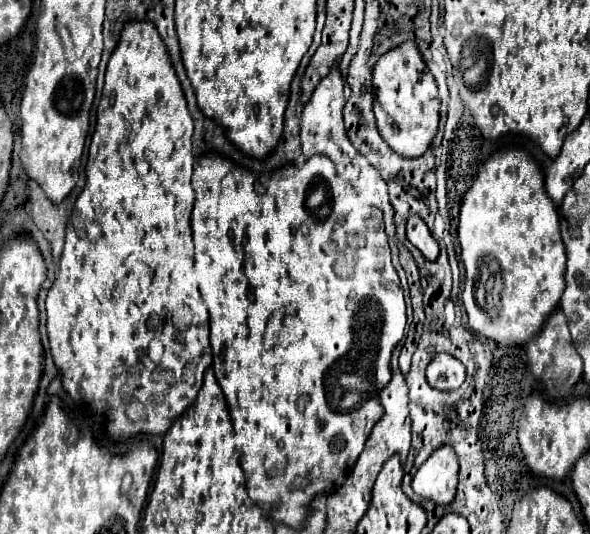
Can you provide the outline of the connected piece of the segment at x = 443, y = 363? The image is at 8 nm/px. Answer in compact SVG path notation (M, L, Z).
M440 353L428 365L426 377L428 377L430 387L436 387L440 391L454 391L456 387L460 387L464 383L466 369L456 357L452 357L448 353Z

